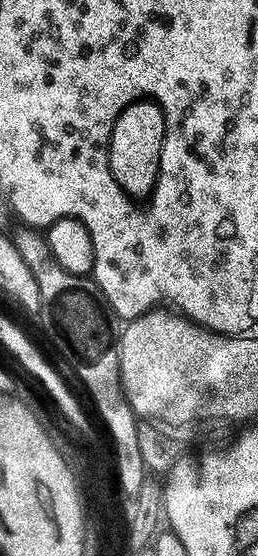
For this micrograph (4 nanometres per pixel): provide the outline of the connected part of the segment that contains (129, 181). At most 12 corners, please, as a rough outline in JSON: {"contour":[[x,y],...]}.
{"contour":[[149,98],[118,115],[110,175],[130,196],[151,195],[165,137]]}

